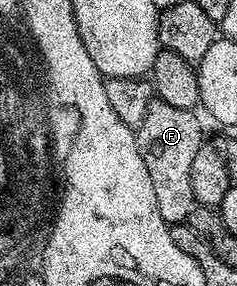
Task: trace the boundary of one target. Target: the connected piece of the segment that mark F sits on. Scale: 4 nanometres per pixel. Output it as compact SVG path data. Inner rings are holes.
M154 100L142 124L134 132L142 164L146 164L146 172L150 172L150 184L154 184L158 212L162 212L162 220L169 224L187 223L190 212L196 206L190 185L190 168L198 148L206 141L206 134L196 116L186 108L174 108L174 104Z

